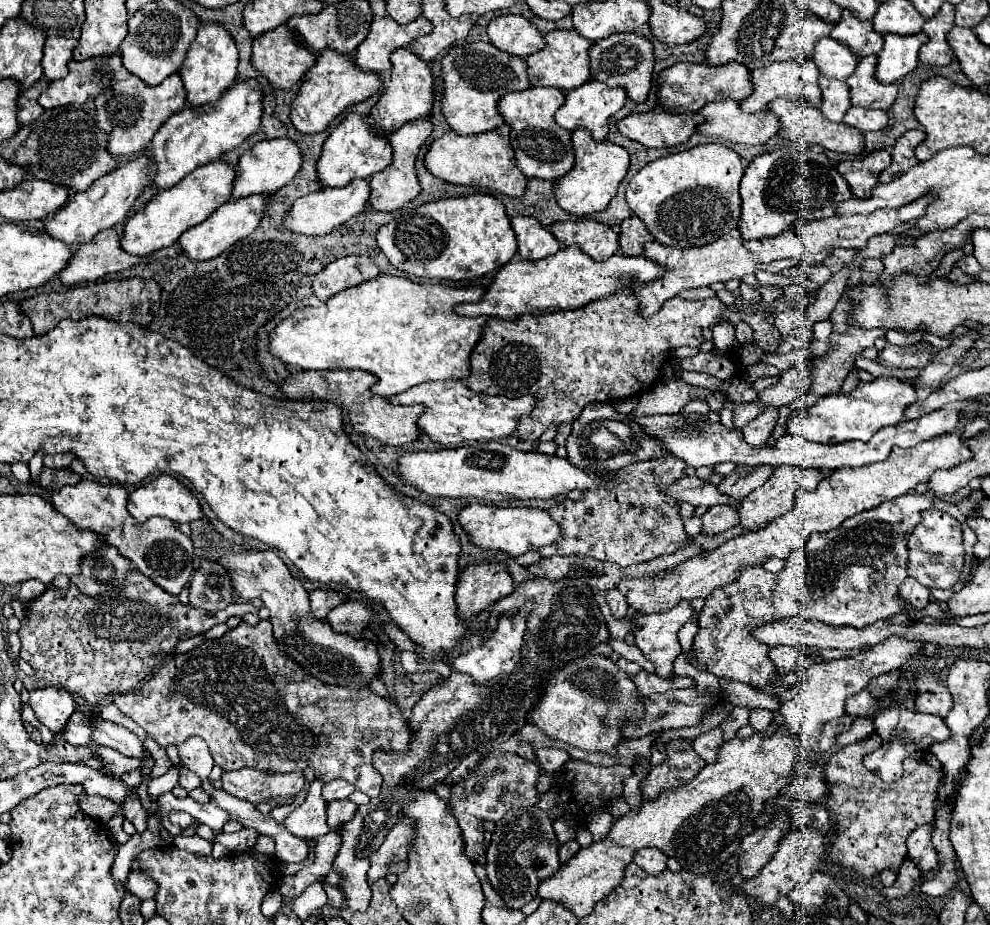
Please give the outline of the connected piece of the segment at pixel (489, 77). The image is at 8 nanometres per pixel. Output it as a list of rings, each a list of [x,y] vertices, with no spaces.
[[[490,42],[458,44],[442,58],[442,114],[456,134],[482,134],[504,124],[498,112],[498,100],[516,90],[530,88],[526,62],[520,56],[498,52]]]

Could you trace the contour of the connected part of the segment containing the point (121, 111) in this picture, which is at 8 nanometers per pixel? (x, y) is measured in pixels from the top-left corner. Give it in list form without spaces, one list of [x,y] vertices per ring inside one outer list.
[[[178,74],[166,78],[158,86],[148,86],[136,76],[130,76],[126,80],[114,80],[110,84],[110,90],[104,90],[94,98],[94,104],[96,104],[96,114],[94,114],[96,126],[108,134],[108,152],[112,156],[132,156],[148,148],[158,128],[172,114],[184,110],[186,90]]]

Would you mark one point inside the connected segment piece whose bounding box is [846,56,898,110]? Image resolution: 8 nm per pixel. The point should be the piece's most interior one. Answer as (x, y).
(864, 91)

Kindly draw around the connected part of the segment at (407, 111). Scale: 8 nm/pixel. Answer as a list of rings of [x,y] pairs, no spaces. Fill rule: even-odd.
[[[400,48],[398,52],[394,52],[390,56],[390,62],[392,62],[390,82],[386,84],[380,100],[372,106],[370,114],[366,116],[366,122],[380,134],[392,134],[406,122],[428,118],[428,114],[432,110],[432,102],[434,102],[434,94],[432,94],[434,78],[432,78],[430,66],[426,62],[418,60],[418,56],[414,56],[406,48]]]

